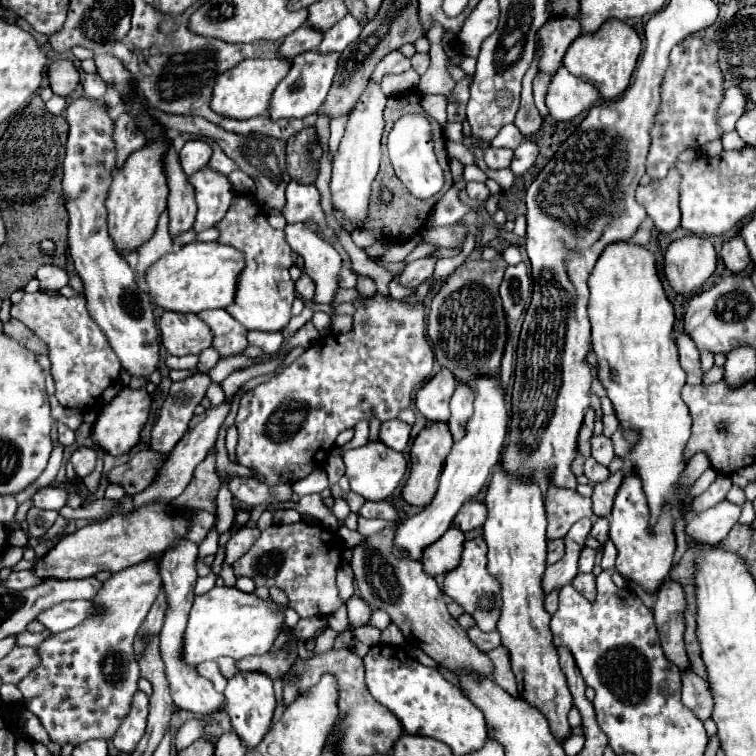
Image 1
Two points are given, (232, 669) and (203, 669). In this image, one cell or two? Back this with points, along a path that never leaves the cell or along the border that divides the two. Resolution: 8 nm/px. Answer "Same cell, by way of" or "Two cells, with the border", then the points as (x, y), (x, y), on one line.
Two cells, with the border (216, 661), (218, 663), (222, 676), (228, 679)

